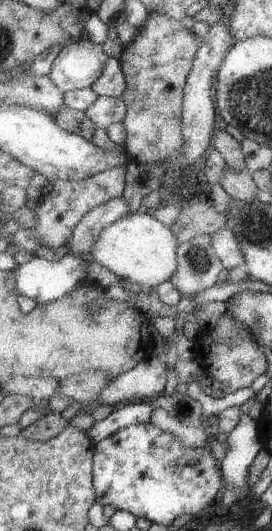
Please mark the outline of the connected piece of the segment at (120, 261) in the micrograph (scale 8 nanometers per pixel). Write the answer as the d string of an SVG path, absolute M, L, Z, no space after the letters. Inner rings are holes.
M142 210L123 215L119 221L113 221L113 225L103 227L93 243L91 256L99 265L129 283L157 288L161 283L170 281L177 272L177 249L180 245L172 227L163 225L151 213Z

